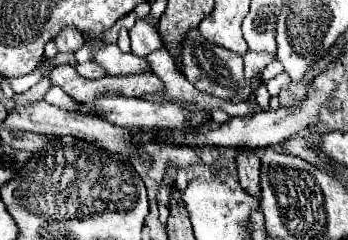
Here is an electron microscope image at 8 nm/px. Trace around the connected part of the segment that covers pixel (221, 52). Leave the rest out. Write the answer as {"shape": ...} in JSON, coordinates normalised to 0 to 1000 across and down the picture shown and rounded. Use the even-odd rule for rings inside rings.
{"shape":[[[546,125],[529,183],[523,183],[523,250],[529,250],[529,317],[534,333],[575,383],[598,383],[603,400],[626,400],[644,417],[667,417],[684,400],[684,350],[690,375],[707,358],[701,325],[701,258],[690,225],[672,225],[638,192],[621,192],[609,175],[592,175],[569,142],[569,125]]]}

